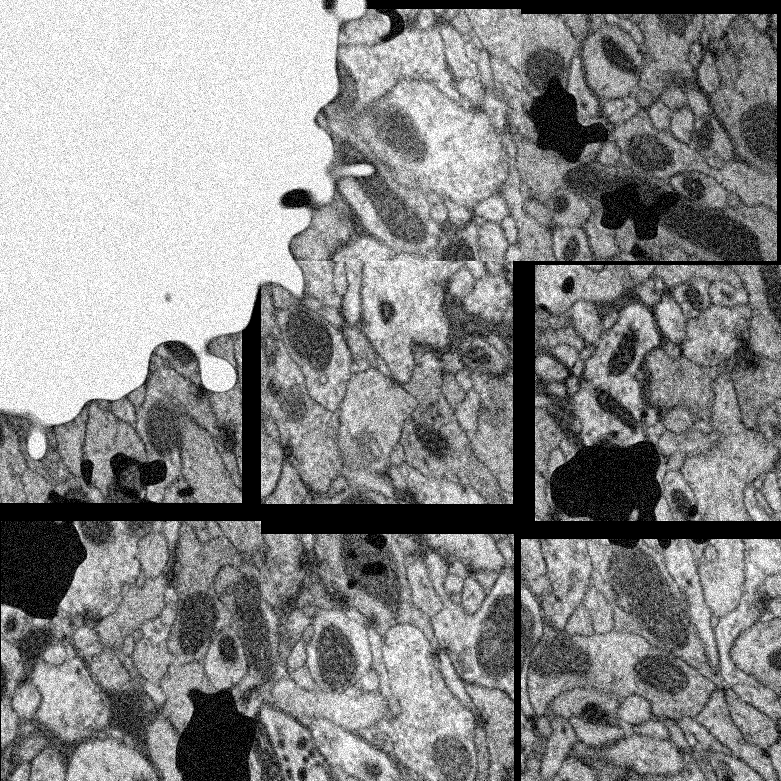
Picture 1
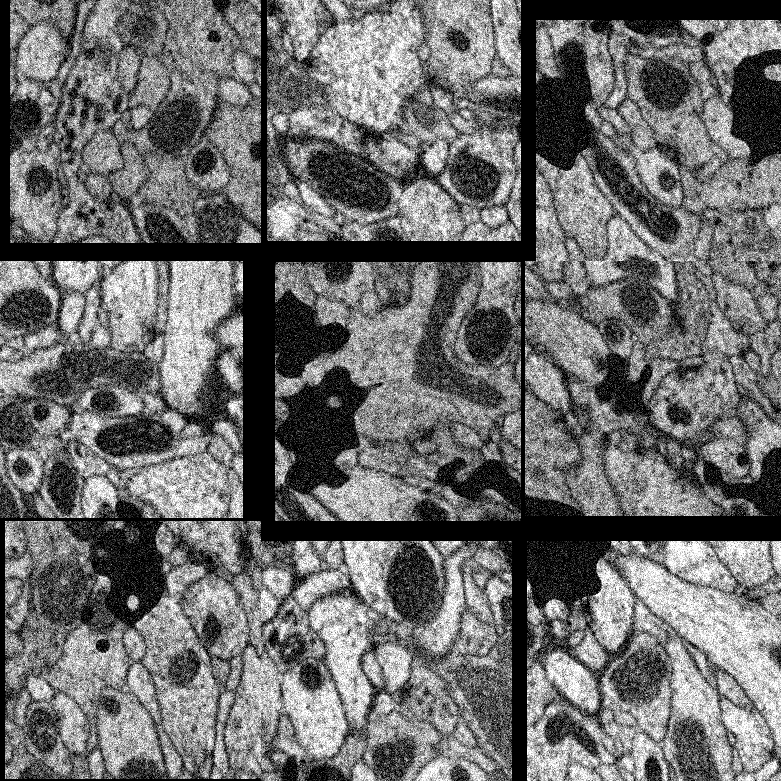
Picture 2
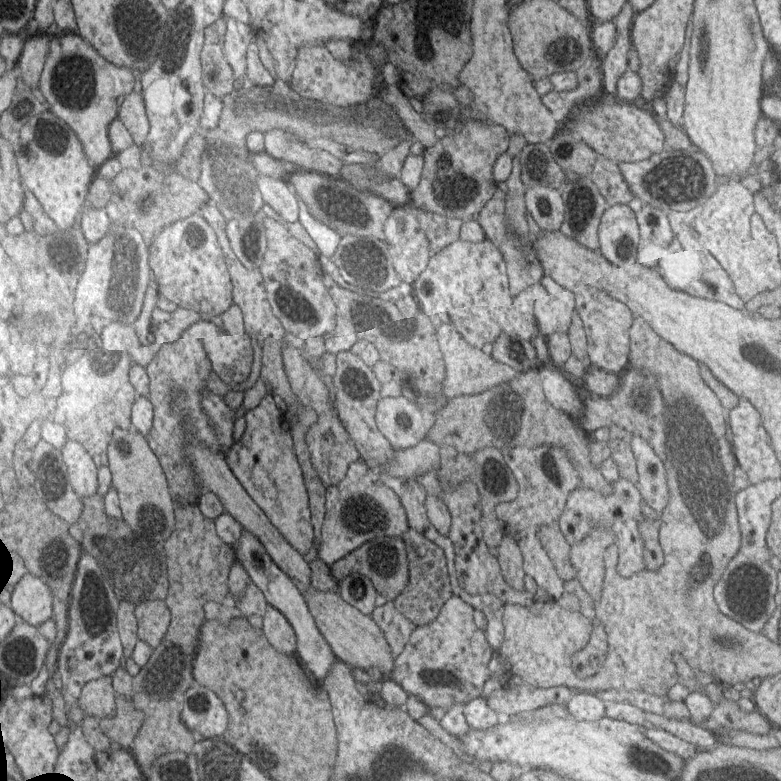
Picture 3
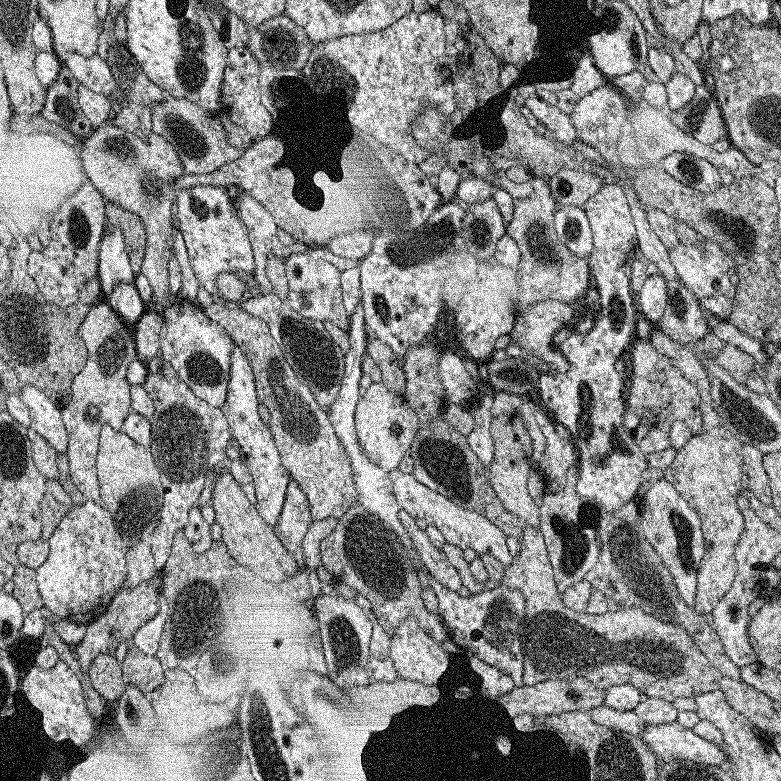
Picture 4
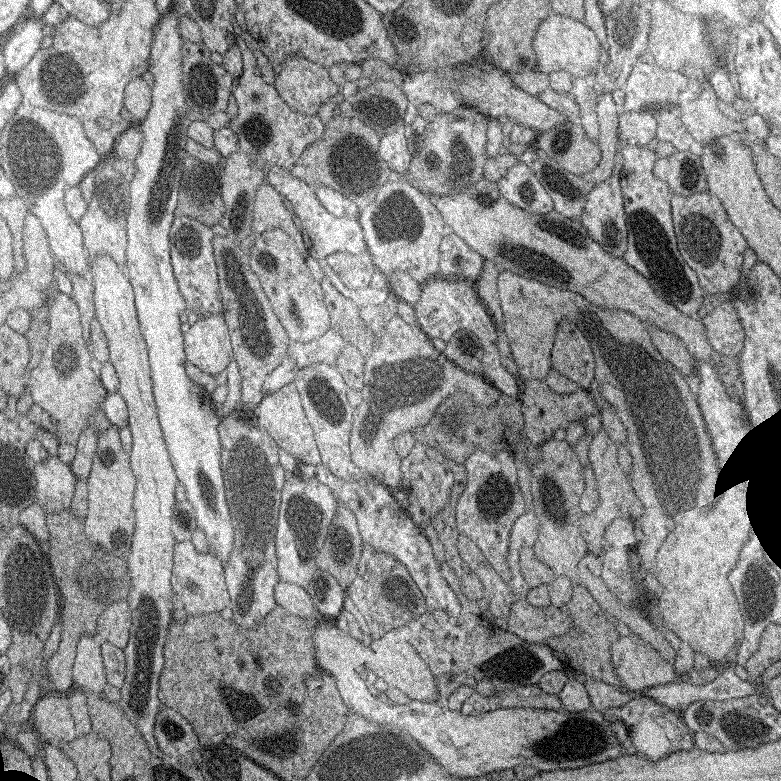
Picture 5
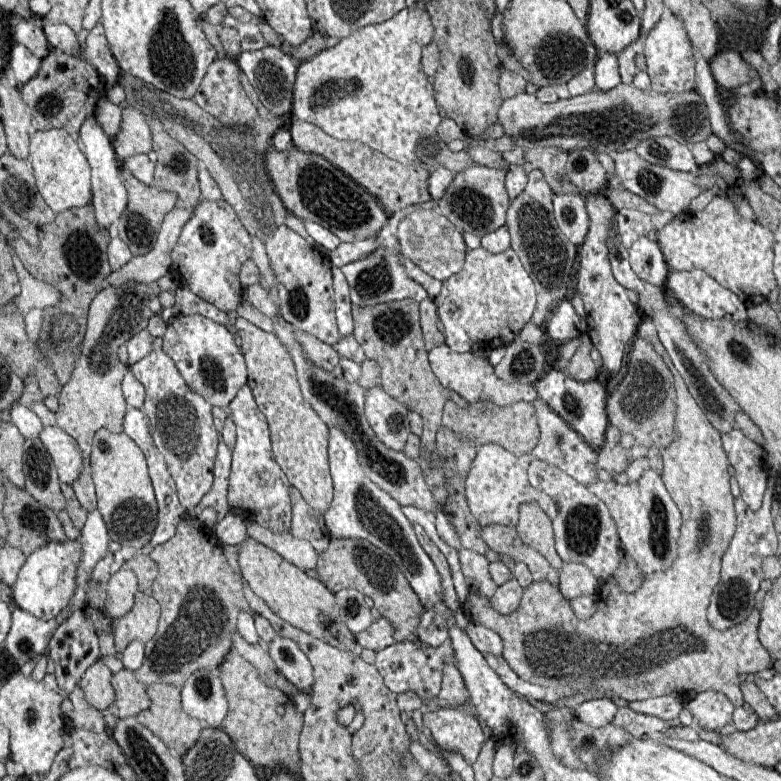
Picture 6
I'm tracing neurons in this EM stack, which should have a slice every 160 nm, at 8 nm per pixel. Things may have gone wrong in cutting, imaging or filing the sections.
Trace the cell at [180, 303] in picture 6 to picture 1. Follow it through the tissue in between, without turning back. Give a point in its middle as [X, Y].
[309, 432]

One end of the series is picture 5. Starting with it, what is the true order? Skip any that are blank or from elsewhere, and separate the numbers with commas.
5, 3, 2, 6, 4, 1

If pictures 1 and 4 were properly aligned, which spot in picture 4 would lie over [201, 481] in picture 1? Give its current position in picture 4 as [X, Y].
[220, 500]

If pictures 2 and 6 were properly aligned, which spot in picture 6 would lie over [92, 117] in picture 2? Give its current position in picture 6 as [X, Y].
[83, 656]

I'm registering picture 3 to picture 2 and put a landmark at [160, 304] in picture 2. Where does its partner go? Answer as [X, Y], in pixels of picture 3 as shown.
[687, 49]

